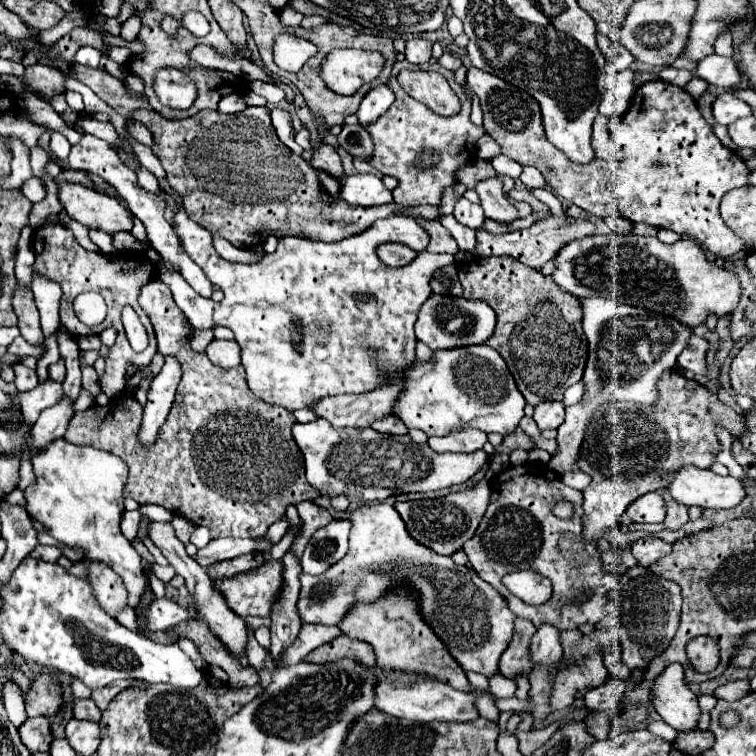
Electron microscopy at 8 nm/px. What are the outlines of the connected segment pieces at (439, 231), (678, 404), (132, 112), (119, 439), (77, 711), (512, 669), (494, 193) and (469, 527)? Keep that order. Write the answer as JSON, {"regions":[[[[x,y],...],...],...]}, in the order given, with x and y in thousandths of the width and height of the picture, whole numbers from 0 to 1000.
{"regions":[[[[549,288],[549,291],[567,310],[567,323],[562,328],[565,333],[570,333],[570,336],[578,336],[578,333],[604,336],[607,333],[604,320],[599,317],[599,312],[594,310],[594,304],[581,291],[567,291],[567,288]]],[[[885,489],[872,503],[872,529],[864,540],[856,537],[819,537],[792,548],[792,556],[784,553],[774,571],[774,587],[769,590],[769,622],[776,624],[784,635],[776,643],[771,661],[771,712],[779,717],[792,717],[803,709],[808,698],[819,693],[819,685],[829,675],[835,664],[848,659],[861,648],[880,646],[882,627],[890,619],[901,619],[906,614],[919,614],[925,619],[940,619],[954,598],[954,585],[946,574],[943,550],[959,550],[964,561],[962,566],[972,579],[980,579],[988,569],[985,548],[975,548],[967,537],[956,534],[948,521],[943,521],[935,511],[922,508],[919,503],[909,503],[901,492]]],[[[97,85],[91,93],[91,103],[99,103],[118,114],[128,127],[149,140],[160,153],[168,159],[184,159],[189,161],[205,180],[208,206],[213,209],[213,217],[221,228],[221,235],[226,235],[226,249],[239,259],[242,272],[247,280],[258,280],[258,294],[274,302],[282,310],[295,312],[313,328],[332,328],[340,323],[348,323],[356,310],[364,310],[366,315],[377,310],[411,315],[411,317],[454,317],[459,312],[475,310],[483,302],[488,302],[501,288],[515,288],[528,283],[533,278],[530,270],[515,267],[509,272],[499,275],[472,275],[459,270],[451,262],[438,262],[435,254],[427,249],[419,225],[398,206],[382,201],[377,190],[364,177],[364,169],[358,167],[358,148],[353,140],[329,140],[324,148],[313,151],[292,151],[287,146],[266,146],[263,151],[245,156],[245,159],[218,159],[216,153],[208,153],[205,148],[194,146],[194,135],[176,132],[173,127],[165,127],[165,119],[160,116],[160,108],[132,90],[115,90],[107,85]]],[[[194,373],[192,378],[187,378],[187,384],[184,384],[184,405],[192,410],[192,415],[197,418],[197,423],[200,423],[200,429],[202,429],[202,434],[205,434],[205,447],[208,447],[208,460],[210,460],[210,466],[234,471],[234,474],[239,476],[239,487],[242,487],[242,500],[239,500],[239,508],[237,508],[237,513],[234,513],[231,532],[229,532],[229,537],[226,537],[226,545],[224,545],[221,556],[218,556],[216,563],[210,566],[205,585],[197,587],[197,590],[192,590],[192,587],[184,585],[184,566],[187,566],[187,553],[189,553],[189,537],[184,534],[184,529],[179,526],[179,521],[168,521],[168,519],[155,521],[155,524],[147,526],[144,534],[139,534],[139,537],[126,534],[126,537],[120,537],[118,542],[99,545],[99,550],[97,550],[97,556],[91,558],[91,566],[89,566],[89,571],[86,571],[86,579],[89,579],[91,585],[97,585],[97,587],[118,587],[118,590],[123,590],[123,593],[144,595],[144,598],[160,603],[160,606],[168,611],[168,616],[171,616],[171,635],[168,635],[165,656],[181,661],[184,667],[210,667],[210,669],[216,669],[216,672],[221,672],[221,675],[226,675],[226,677],[231,677],[231,680],[237,677],[239,683],[255,688],[261,696],[274,696],[274,698],[279,701],[279,709],[282,709],[282,712],[298,712],[298,709],[311,709],[311,712],[345,712],[345,709],[351,709],[351,706],[353,706],[353,698],[356,698],[361,690],[366,690],[369,685],[377,683],[377,675],[380,675],[382,667],[393,667],[393,664],[398,664],[398,661],[414,661],[417,656],[422,656],[422,651],[403,635],[403,614],[401,614],[398,598],[396,598],[396,593],[393,593],[393,587],[390,587],[390,582],[388,582],[388,577],[385,577],[385,563],[390,561],[388,548],[380,545],[380,542],[372,540],[372,537],[358,537],[358,534],[351,534],[348,529],[340,529],[340,526],[335,524],[335,519],[329,516],[329,511],[327,511],[321,484],[311,484],[311,487],[295,489],[295,487],[279,481],[279,476],[274,474],[272,468],[261,468],[261,466],[253,463],[251,450],[255,442],[254,433],[250,426],[247,426],[245,415],[234,407],[234,402],[231,402],[231,397],[229,397],[224,381],[218,381],[218,376],[213,376],[213,373]]],[[[99,923],[99,926],[97,926],[97,947],[104,950],[104,952],[123,952],[123,955],[131,955],[134,939],[126,934],[126,929],[123,929],[120,923],[115,923],[115,926]]],[[[684,817],[681,836],[673,849],[673,857],[665,862],[660,873],[660,889],[673,899],[684,899],[687,894],[697,894],[705,886],[702,873],[702,844],[708,839],[708,828],[700,820]]],[[[647,235],[631,243],[628,254],[636,262],[636,272],[642,278],[642,286],[652,294],[660,294],[665,299],[673,299],[679,291],[687,288],[687,280],[679,270],[673,270],[663,251],[660,235]]],[[[644,632],[631,638],[626,646],[607,648],[599,653],[591,653],[586,659],[562,659],[562,661],[546,661],[546,664],[522,664],[522,675],[530,680],[541,706],[560,722],[575,728],[578,733],[599,733],[607,728],[631,701],[631,693],[636,683],[642,680],[649,661],[649,640]]]]}

